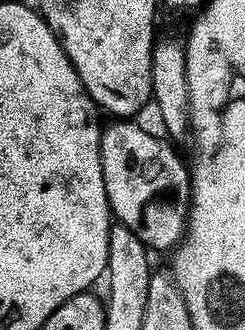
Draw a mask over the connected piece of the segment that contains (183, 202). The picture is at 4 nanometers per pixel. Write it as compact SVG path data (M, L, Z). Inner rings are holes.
M110 121L102 128L100 161L110 214L151 252L170 253L186 233L191 204L190 167L182 164L181 157L161 134L153 135L134 122L138 121Z

